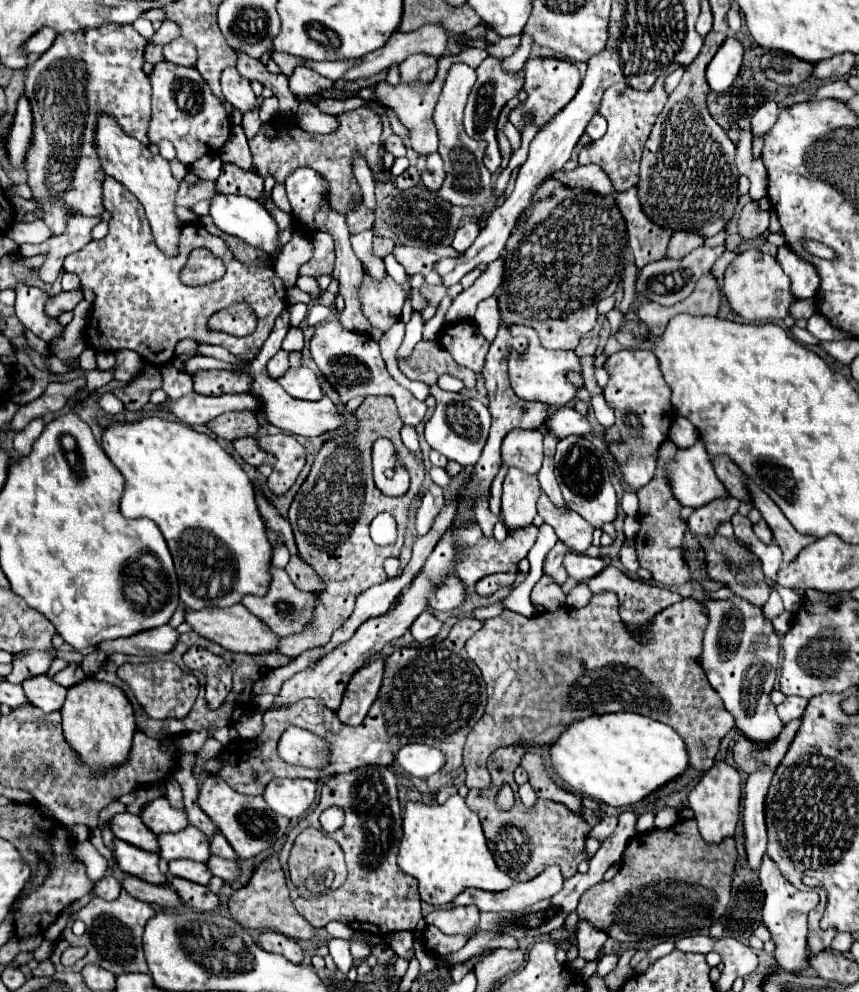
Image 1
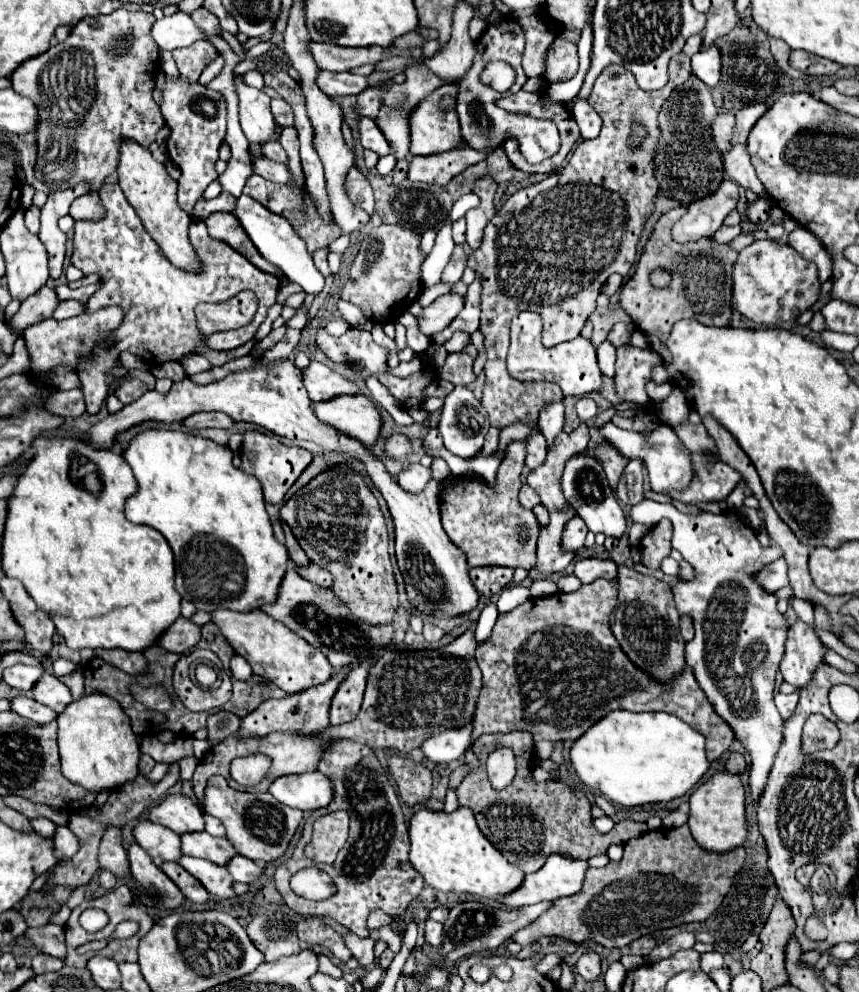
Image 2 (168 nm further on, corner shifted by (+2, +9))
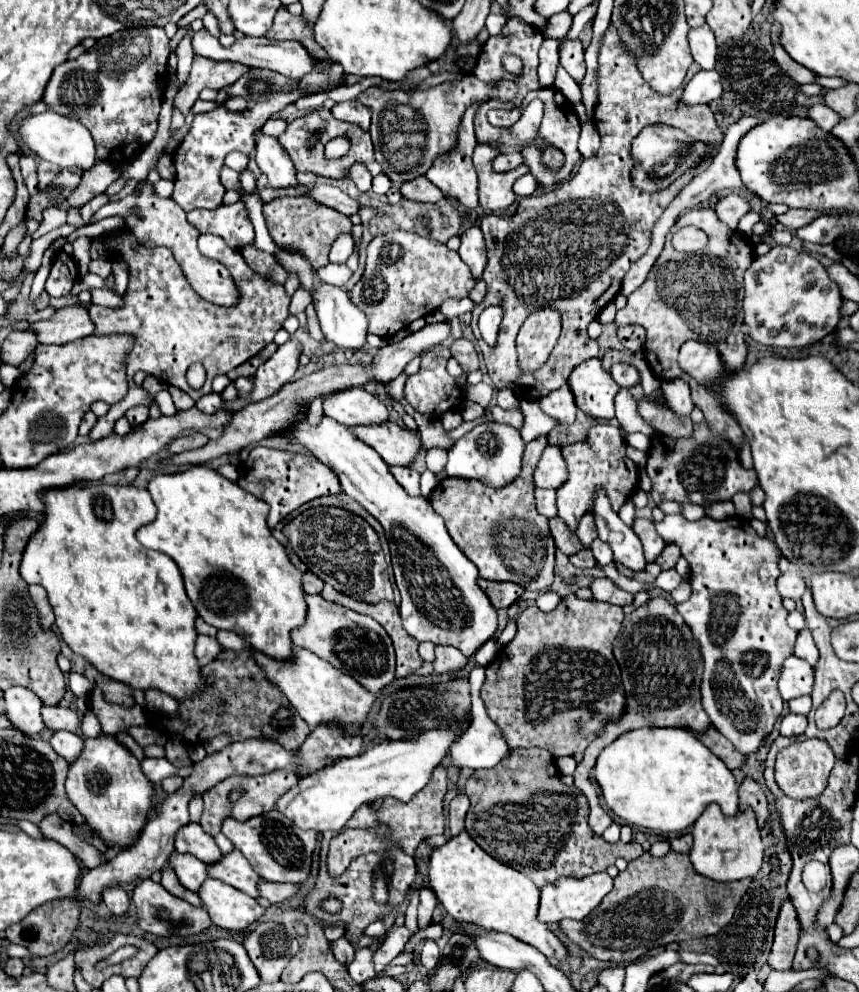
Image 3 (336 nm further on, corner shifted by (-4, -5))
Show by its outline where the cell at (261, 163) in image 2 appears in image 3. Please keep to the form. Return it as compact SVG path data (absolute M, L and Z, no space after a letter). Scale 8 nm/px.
M330 184L316 186L312 192L308 192L308 196L312 196L316 202L322 202L324 206L330 206L330 208L346 214L346 216L352 216L360 210L360 202L356 198L350 198L340 188L330 186Z

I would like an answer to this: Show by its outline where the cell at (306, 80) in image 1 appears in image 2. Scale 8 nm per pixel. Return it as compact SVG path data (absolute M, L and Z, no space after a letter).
M318 70L316 84L328 96L340 98L340 96L348 96L348 94L360 94L368 86L368 80L364 76L356 76L350 72L336 74L336 72L328 72L328 70Z

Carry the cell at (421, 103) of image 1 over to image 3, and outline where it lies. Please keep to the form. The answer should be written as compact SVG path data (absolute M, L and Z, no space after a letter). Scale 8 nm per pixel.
M482 102L478 104L472 104L466 114L464 114L464 120L462 120L462 126L460 126L460 136L458 136L458 146L450 152L450 154L442 154L434 160L434 166L428 170L428 180L438 186L446 198L452 198L456 202L460 202L468 212L476 210L478 208L478 176L476 176L476 170L474 170L474 164L472 164L472 150L476 146L476 136L474 136L474 114L478 112Z

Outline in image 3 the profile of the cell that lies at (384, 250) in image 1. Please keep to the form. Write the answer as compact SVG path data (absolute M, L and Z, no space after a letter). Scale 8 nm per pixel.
M396 230L396 232L380 234L368 244L366 270L360 282L352 288L350 300L368 316L370 334L376 334L386 340L394 336L398 330L404 330L412 320L428 316L430 312L438 310L446 298L466 298L472 288L474 288L474 278L470 278L470 270L458 256L458 252L448 250L446 244L434 242L432 238L422 238L412 232Z

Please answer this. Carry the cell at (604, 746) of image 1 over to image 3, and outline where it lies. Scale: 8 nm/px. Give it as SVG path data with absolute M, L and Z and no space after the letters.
M638 728L618 736L600 752L594 776L608 808L630 826L678 834L692 826L708 804L718 804L726 816L738 814L738 784L732 772L682 728Z

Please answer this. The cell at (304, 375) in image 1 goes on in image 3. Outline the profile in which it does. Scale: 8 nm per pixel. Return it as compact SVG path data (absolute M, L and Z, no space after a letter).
M364 388L346 390L324 398L324 414L344 426L384 424L388 422L388 408Z

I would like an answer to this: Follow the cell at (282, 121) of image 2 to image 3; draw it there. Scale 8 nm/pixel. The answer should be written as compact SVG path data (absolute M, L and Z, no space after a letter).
M270 118L270 120L262 126L262 130L264 130L266 134L270 134L270 136L280 136L280 134L286 130L286 120L282 120L282 118Z

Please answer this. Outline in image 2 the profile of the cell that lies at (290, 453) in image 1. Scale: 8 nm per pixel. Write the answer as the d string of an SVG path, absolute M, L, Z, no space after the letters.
M248 430L244 432L244 444L242 444L242 472L252 474L260 480L264 500L270 504L280 504L288 488L294 484L294 480L300 476L300 472L310 464L312 452L300 446L286 446L274 436L260 432L260 430Z

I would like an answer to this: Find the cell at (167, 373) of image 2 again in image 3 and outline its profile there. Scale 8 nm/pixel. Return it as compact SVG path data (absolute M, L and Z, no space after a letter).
M168 386L168 392L170 392L170 396L174 400L174 406L178 410L190 410L190 408L194 408L194 400L188 394L184 394L182 390L178 390L176 386Z

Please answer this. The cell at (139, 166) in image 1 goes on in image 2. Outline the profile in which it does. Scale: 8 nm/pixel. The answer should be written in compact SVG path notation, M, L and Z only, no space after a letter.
M120 140L120 162L118 162L120 188L126 194L132 208L138 212L144 228L156 240L164 256L182 270L198 270L198 258L188 240L188 226L192 218L176 204L178 182L166 172L164 164L156 162L148 148L140 146L136 140Z

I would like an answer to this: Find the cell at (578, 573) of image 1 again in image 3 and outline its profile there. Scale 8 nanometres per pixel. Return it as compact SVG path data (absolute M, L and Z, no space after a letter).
M596 578L590 586L592 594L600 602L616 604L616 606L628 606L634 602L634 596L622 588L618 588L610 578Z

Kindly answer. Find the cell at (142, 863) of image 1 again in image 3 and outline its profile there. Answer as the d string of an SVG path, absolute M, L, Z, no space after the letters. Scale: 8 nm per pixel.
M142 880L134 888L132 900L138 910L138 926L144 932L150 932L156 936L192 936L192 934L204 932L212 924L204 906L190 906L188 902L172 896L170 892L166 892L160 884L152 880Z

